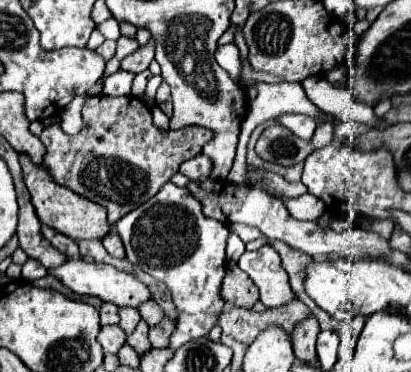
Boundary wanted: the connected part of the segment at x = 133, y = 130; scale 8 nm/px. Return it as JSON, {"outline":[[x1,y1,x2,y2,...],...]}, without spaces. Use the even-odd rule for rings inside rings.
{"outline":[[134,95,88,97,82,119,84,127,76,135,62,131,60,117,54,117,54,123,44,127,40,135,40,141,46,147,44,167,56,183,106,207,110,225,154,197,160,187,178,173,178,167,184,161,202,153,202,147,212,141,214,135,210,129,198,125,178,131,160,131,152,121,150,107]]}

